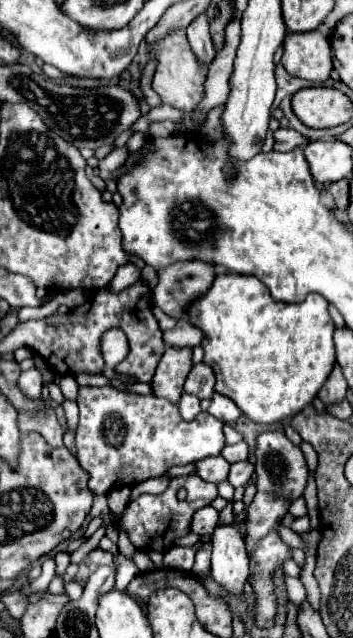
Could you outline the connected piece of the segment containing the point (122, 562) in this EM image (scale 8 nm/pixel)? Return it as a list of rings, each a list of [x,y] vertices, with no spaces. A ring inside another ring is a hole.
[[[119,553],[119,555],[113,555],[113,563],[117,565],[117,569],[119,569],[119,573],[117,573],[117,583],[115,583],[115,587],[119,589],[119,591],[123,591],[125,589],[125,585],[139,573],[139,569],[137,569],[137,565],[133,563],[133,561],[129,561],[123,553]]]

